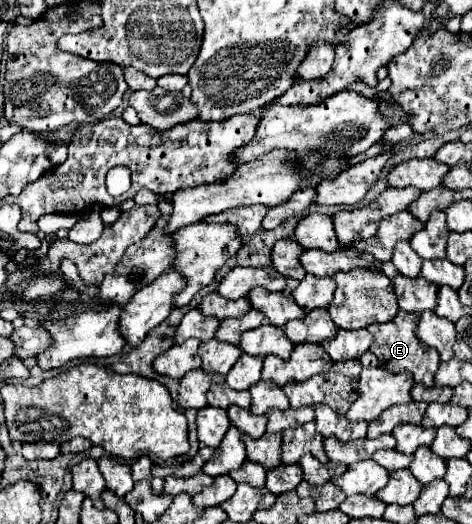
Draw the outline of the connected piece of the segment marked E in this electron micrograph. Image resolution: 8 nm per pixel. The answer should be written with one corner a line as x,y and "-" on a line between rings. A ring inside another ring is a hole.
398,311
392,321
370,325
368,331
374,335
374,343
372,343
370,351
378,357
380,367
384,367
386,371
392,371
392,373
410,371
414,375
416,383
424,383
426,387
432,387
434,385
434,375
438,371
438,365
440,365
440,355
434,347
428,347
428,345
420,343
420,339
414,333
416,321
418,321
416,313

